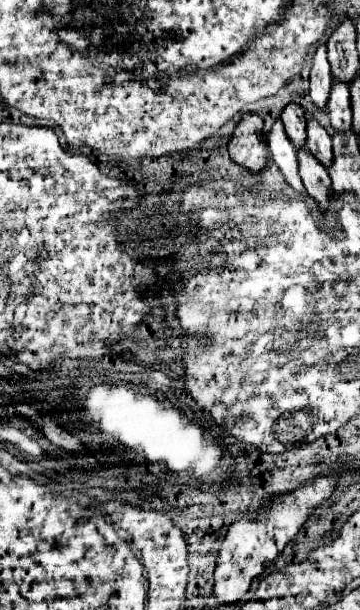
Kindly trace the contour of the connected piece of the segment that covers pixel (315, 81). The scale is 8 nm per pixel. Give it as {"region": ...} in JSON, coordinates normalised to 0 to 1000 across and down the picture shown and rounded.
{"region":[[[886,74],[869,90],[869,110],[864,110],[864,143],[858,159],[869,172],[892,182],[908,182],[908,159],[919,152],[919,113],[908,100],[908,80],[903,74]]]}

